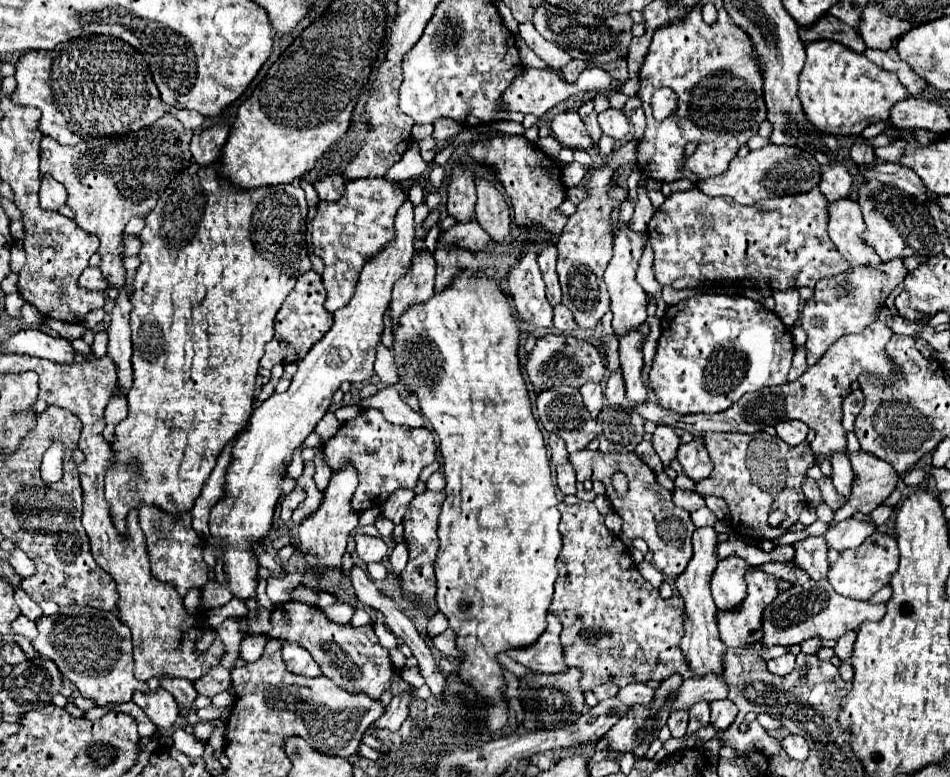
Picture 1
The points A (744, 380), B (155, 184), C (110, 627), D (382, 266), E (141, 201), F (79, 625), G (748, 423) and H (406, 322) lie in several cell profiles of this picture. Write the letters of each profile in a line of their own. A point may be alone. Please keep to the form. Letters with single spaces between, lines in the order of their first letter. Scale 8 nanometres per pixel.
A
B E
C F
D
G
H

